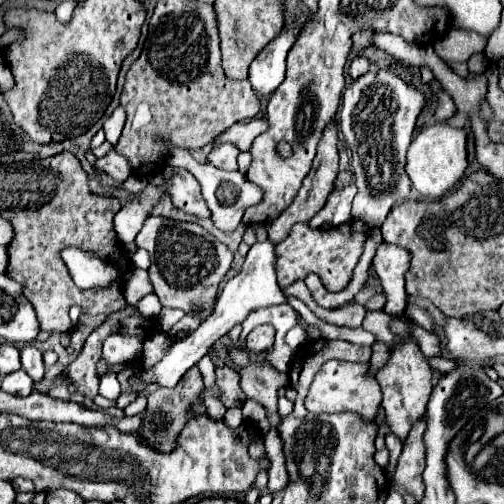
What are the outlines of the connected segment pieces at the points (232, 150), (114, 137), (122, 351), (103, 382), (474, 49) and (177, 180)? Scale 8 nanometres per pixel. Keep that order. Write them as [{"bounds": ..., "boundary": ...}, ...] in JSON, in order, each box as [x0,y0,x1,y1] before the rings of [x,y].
[{"bounds":[208,144,240,170],"boundary":[[[222,144],[222,146],[216,146],[208,154],[208,164],[216,166],[216,168],[224,168],[224,170],[236,170],[238,154],[240,154],[240,150],[234,144]]]},{"bounds":[104,106,126,146],"boundary":[[[118,106],[114,110],[114,114],[104,122],[104,132],[106,132],[106,140],[116,146],[118,144],[118,138],[120,138],[120,132],[124,128],[124,122],[126,122],[126,112],[122,106]]]},{"bounds":[102,334,142,366],"boundary":[[[110,334],[104,340],[104,354],[102,358],[112,366],[118,362],[126,362],[142,352],[138,336],[126,336],[126,334]]]},{"bounds":[98,372,120,400],"boundary":[[[108,372],[106,376],[100,378],[100,392],[98,394],[108,400],[116,400],[120,396],[120,382],[114,372]]]},{"bounds":[436,30,484,62],"boundary":[[[448,30],[444,38],[436,42],[436,54],[446,62],[466,62],[472,54],[484,52],[484,36],[472,30]]]},{"bounds":[170,170,208,218],"boundary":[[[174,170],[172,172],[170,198],[178,210],[182,210],[186,214],[194,214],[198,218],[208,218],[208,208],[202,200],[200,184],[188,170]]]}]

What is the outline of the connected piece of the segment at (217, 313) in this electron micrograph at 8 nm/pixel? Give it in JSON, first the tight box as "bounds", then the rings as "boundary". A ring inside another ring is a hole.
{"bounds":[130,242,286,396],"boundary":[[[256,242],[248,256],[246,256],[246,262],[244,262],[244,268],[242,272],[238,272],[234,278],[230,278],[224,286],[224,290],[220,292],[218,300],[216,300],[216,308],[212,312],[212,316],[208,316],[198,328],[196,332],[192,332],[190,336],[182,338],[180,342],[176,342],[166,354],[164,358],[154,364],[152,368],[142,368],[142,372],[134,374],[132,380],[130,380],[130,388],[132,388],[132,394],[136,396],[146,396],[146,390],[150,384],[158,384],[160,388],[174,388],[180,378],[192,368],[198,364],[198,360],[208,354],[210,346],[222,338],[224,334],[228,334],[228,330],[236,324],[240,324],[248,312],[256,310],[256,308],[262,308],[262,306],[272,306],[272,304],[284,304],[286,298],[280,290],[280,286],[276,284],[276,270],[274,270],[274,262],[276,262],[276,254],[274,254],[274,244],[272,242]]]}

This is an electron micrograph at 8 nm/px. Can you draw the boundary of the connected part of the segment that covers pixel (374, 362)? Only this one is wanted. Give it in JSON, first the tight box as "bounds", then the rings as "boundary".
{"bounds":[370,341,390,376],"boundary":[[[376,341],[372,346],[372,356],[370,359],[370,376],[376,376],[378,370],[386,364],[390,357],[390,349],[380,341]]]}

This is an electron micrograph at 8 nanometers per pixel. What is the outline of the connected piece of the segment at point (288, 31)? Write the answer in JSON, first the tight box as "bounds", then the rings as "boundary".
{"bounds":[250,18,302,94],"boundary":[[[298,18],[288,20],[282,32],[256,56],[250,66],[250,84],[258,94],[272,94],[286,78],[286,54],[302,32]]]}

